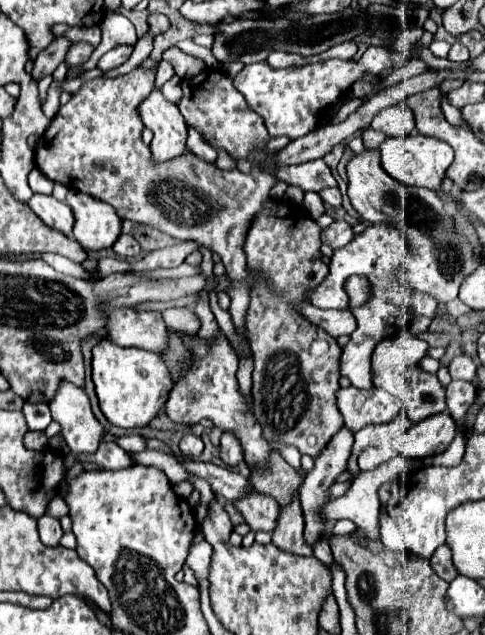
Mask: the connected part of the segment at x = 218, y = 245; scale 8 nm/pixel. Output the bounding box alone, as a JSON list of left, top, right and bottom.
[34,70,464,342]

